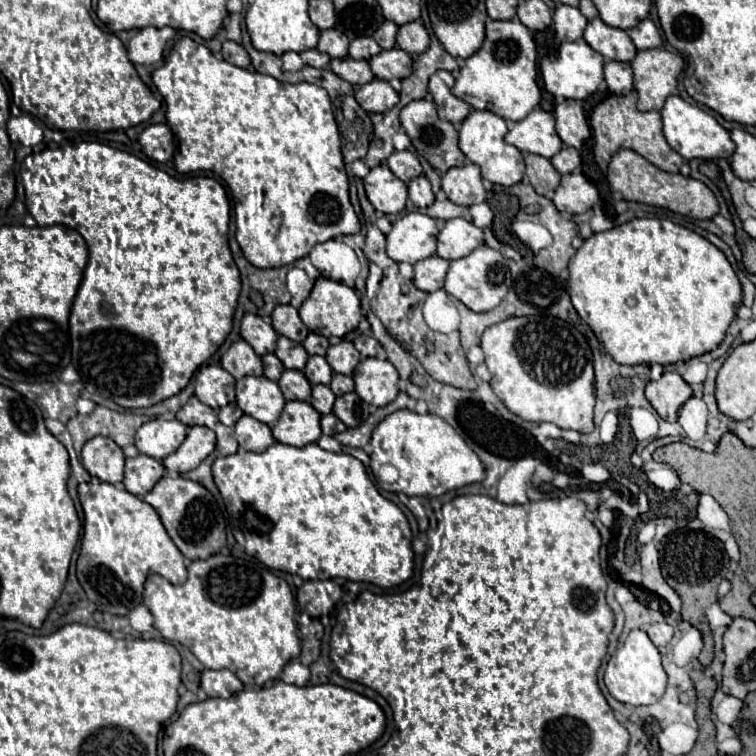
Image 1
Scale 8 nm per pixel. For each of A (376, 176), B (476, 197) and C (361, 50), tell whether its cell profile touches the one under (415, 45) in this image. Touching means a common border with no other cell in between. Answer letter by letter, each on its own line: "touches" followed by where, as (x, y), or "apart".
A: apart
B: apart
C: apart

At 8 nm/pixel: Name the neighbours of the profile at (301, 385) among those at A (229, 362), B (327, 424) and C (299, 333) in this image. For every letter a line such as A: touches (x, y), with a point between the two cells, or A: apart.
A: apart
B: apart
C: apart

